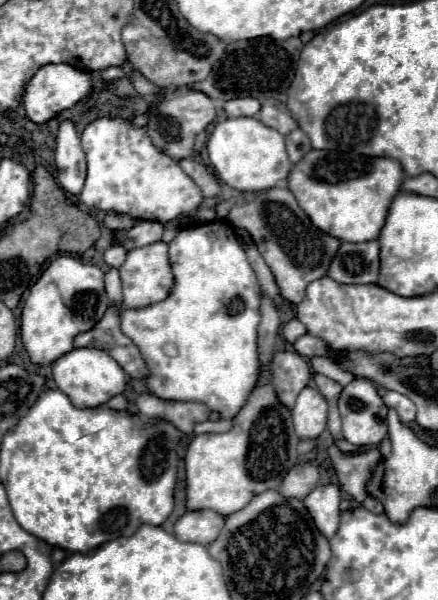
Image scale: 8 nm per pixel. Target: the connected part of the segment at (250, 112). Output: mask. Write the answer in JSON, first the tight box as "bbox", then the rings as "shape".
{"bbox":[224,98,260,118],"shape":[[[234,98],[234,100],[226,102],[224,110],[226,110],[226,114],[230,118],[236,118],[236,116],[256,116],[258,110],[260,110],[260,102],[256,98]]]}

